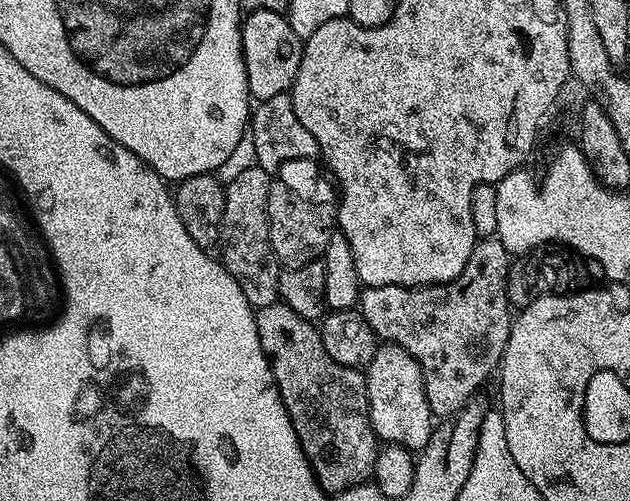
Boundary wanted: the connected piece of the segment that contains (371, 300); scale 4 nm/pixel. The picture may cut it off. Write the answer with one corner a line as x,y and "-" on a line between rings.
481,237
476,242
466,267
454,279
441,285
369,285
360,294
358,308
370,323
377,338
384,343
401,345
418,363
424,376
426,403
433,418
447,419
454,416
473,400
480,389
480,384
488,376
495,374
504,358
506,343
512,334
513,310
508,303
506,279
510,254
499,237

